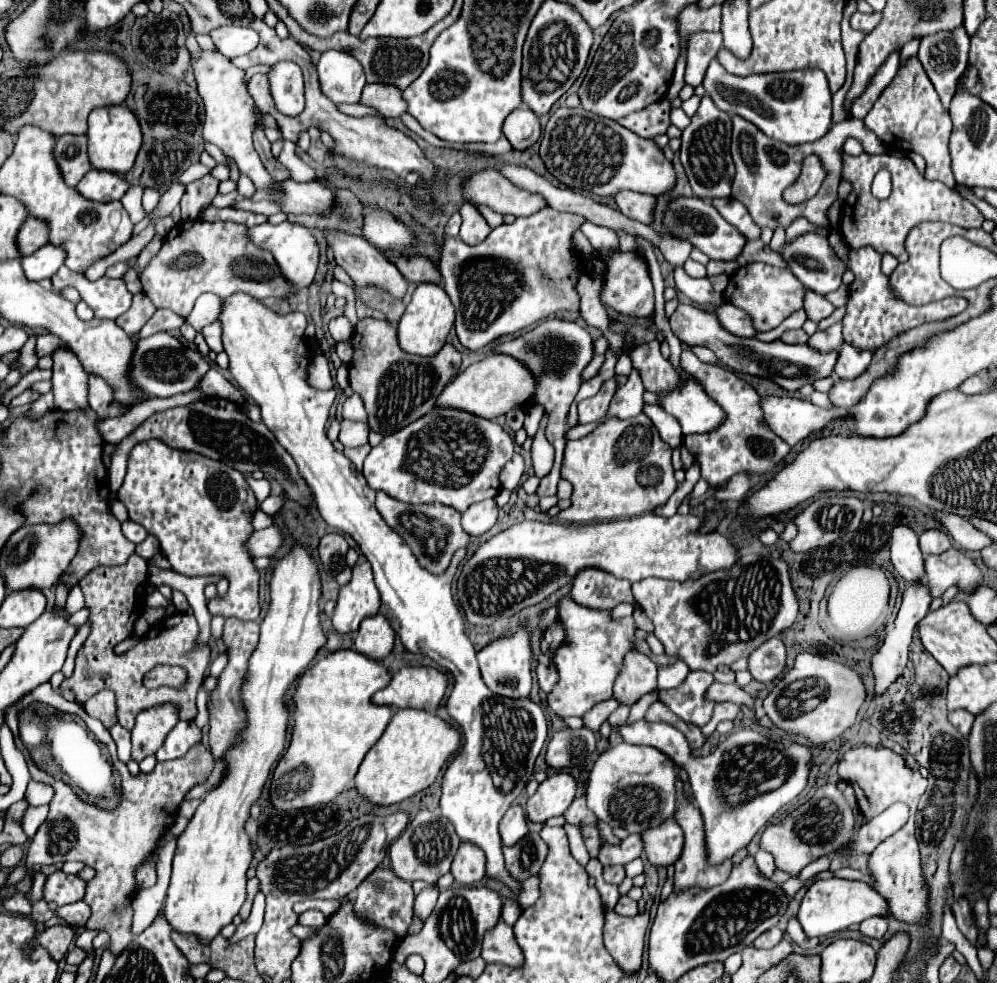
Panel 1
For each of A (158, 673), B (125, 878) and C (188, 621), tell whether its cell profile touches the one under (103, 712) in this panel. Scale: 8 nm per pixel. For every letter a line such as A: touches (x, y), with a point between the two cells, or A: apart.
A: apart
B: touches (95, 718)
C: touches (114, 697)

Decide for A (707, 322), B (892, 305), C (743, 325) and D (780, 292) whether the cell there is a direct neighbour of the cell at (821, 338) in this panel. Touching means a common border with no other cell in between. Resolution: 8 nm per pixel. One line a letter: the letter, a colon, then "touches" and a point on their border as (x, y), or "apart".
A: touches (820, 350)
B: touches (842, 332)
C: apart
D: apart

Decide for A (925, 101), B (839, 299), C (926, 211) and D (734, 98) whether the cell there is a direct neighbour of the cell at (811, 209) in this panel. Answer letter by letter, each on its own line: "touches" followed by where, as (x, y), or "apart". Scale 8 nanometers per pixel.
A: touches (876, 135)
B: apart
C: touches (841, 166)
D: touches (774, 138)

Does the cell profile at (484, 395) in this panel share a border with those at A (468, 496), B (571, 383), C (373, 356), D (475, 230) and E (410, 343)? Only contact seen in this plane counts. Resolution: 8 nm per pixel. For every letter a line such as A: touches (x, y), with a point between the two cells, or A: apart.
A: touches (464, 411)
B: touches (526, 365)
C: touches (447, 385)
D: apart
E: apart

